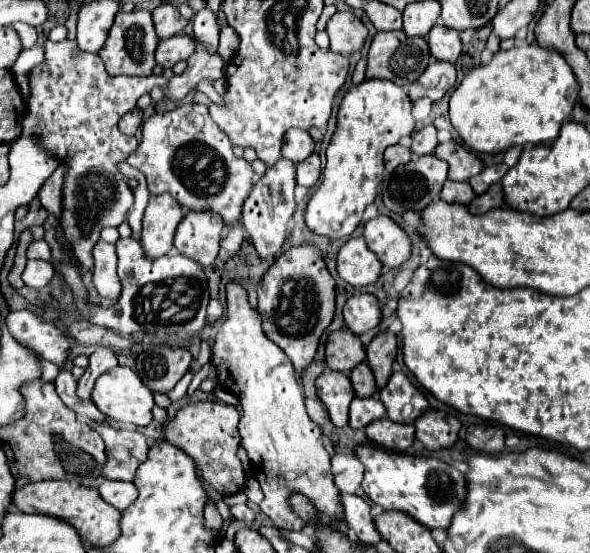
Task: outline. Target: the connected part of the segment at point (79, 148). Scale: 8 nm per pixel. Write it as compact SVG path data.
M61 40L61 42L45 42L45 60L31 70L31 96L27 100L27 116L23 120L23 134L35 134L37 142L43 150L51 152L63 166L65 166L65 180L63 180L63 194L61 194L61 228L65 232L67 242L73 248L75 258L85 264L89 270L93 268L91 262L91 248L99 240L99 232L105 226L119 226L127 212L133 206L133 190L127 184L127 178L119 172L119 162L125 162L131 152L137 148L137 140L133 136L125 136L119 132L117 122L121 116L135 108L137 100L151 92L153 86L165 86L167 80L163 76L111 76L105 72L105 66L97 54L87 54L77 48L75 40Z

